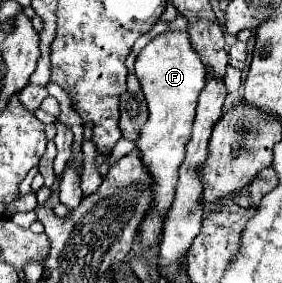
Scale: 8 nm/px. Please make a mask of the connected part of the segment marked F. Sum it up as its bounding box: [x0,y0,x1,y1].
[135,30,205,248]

